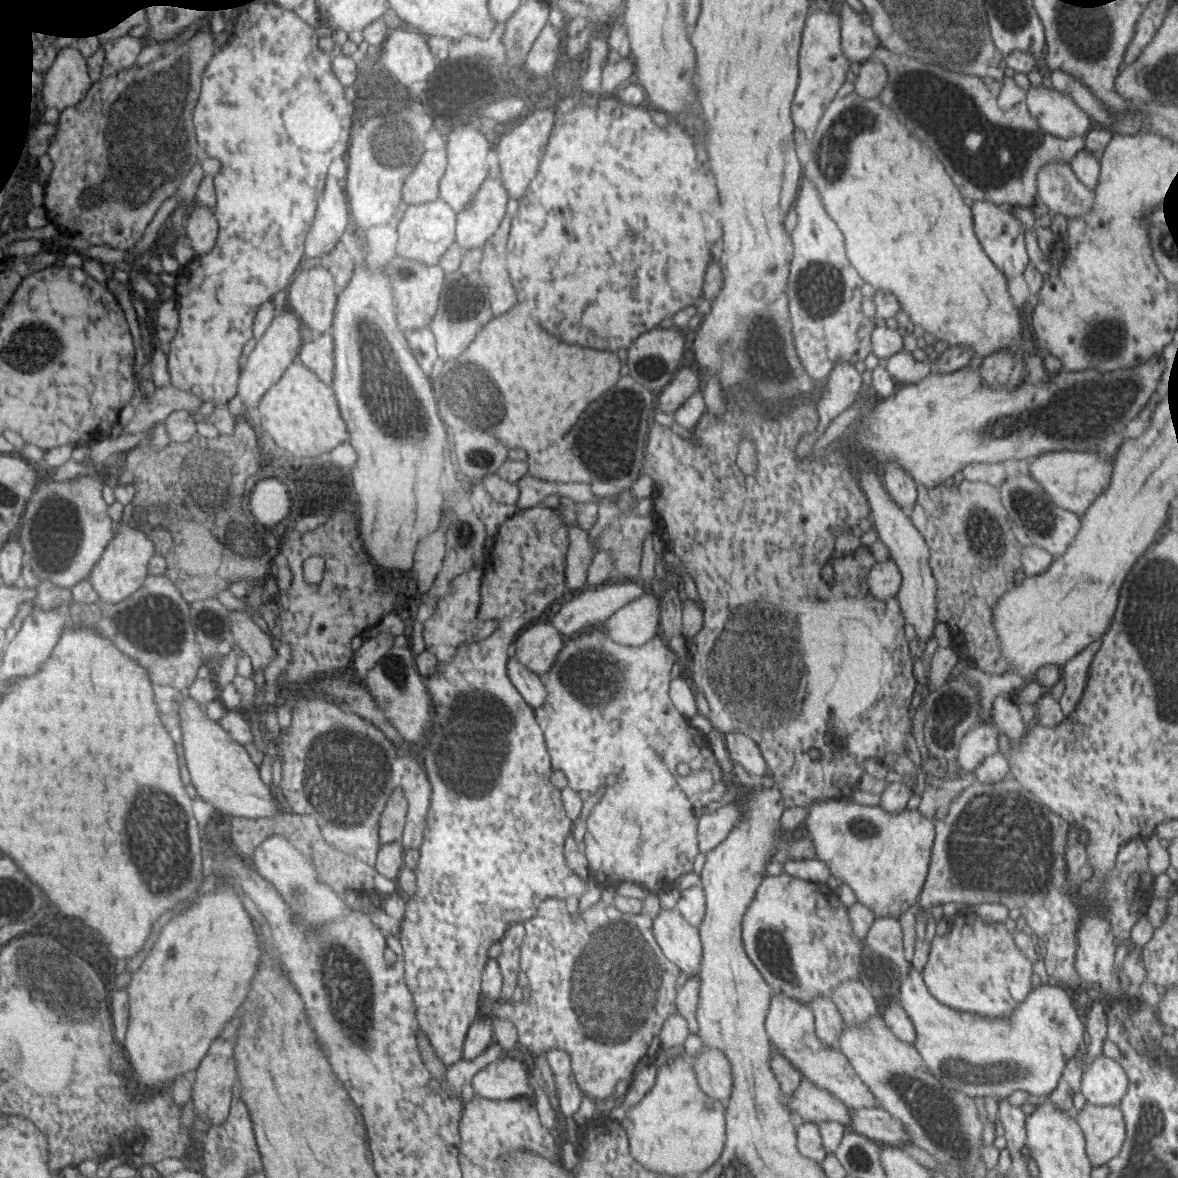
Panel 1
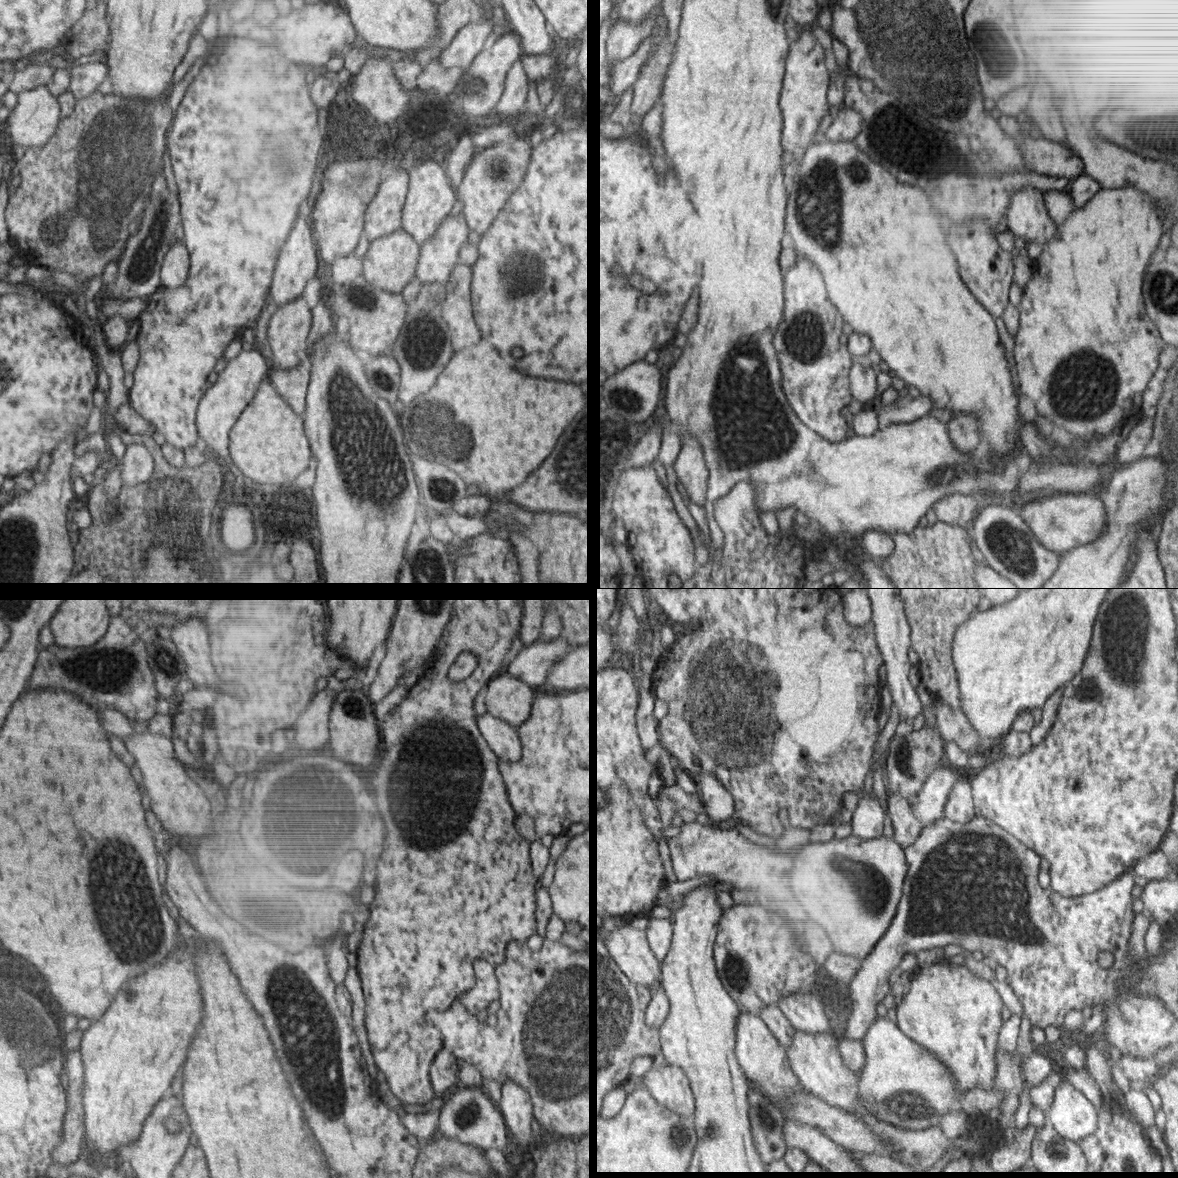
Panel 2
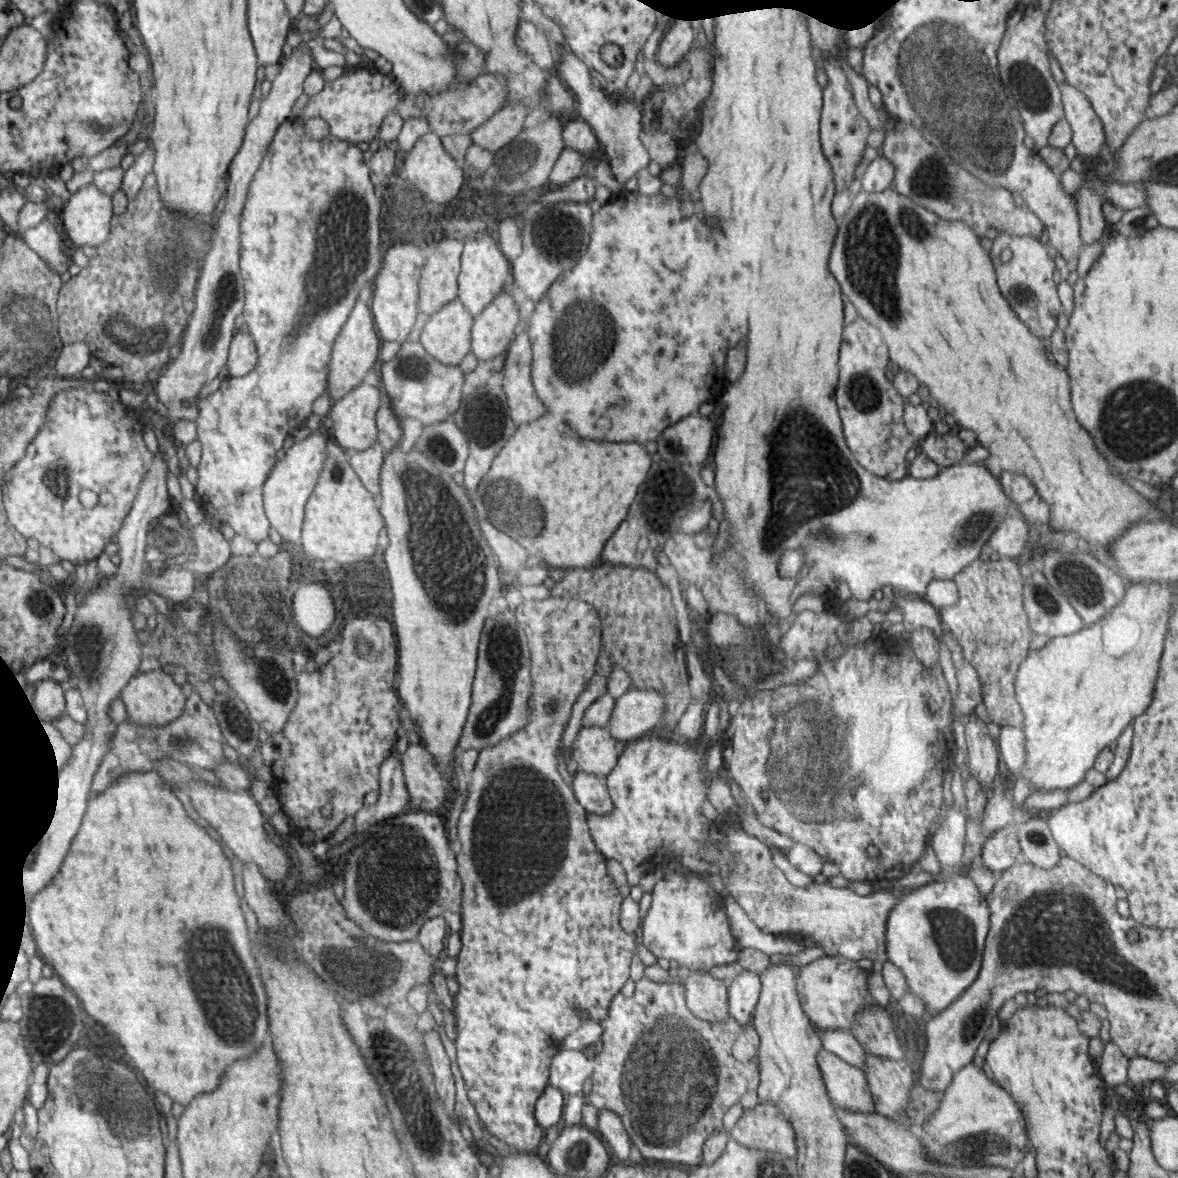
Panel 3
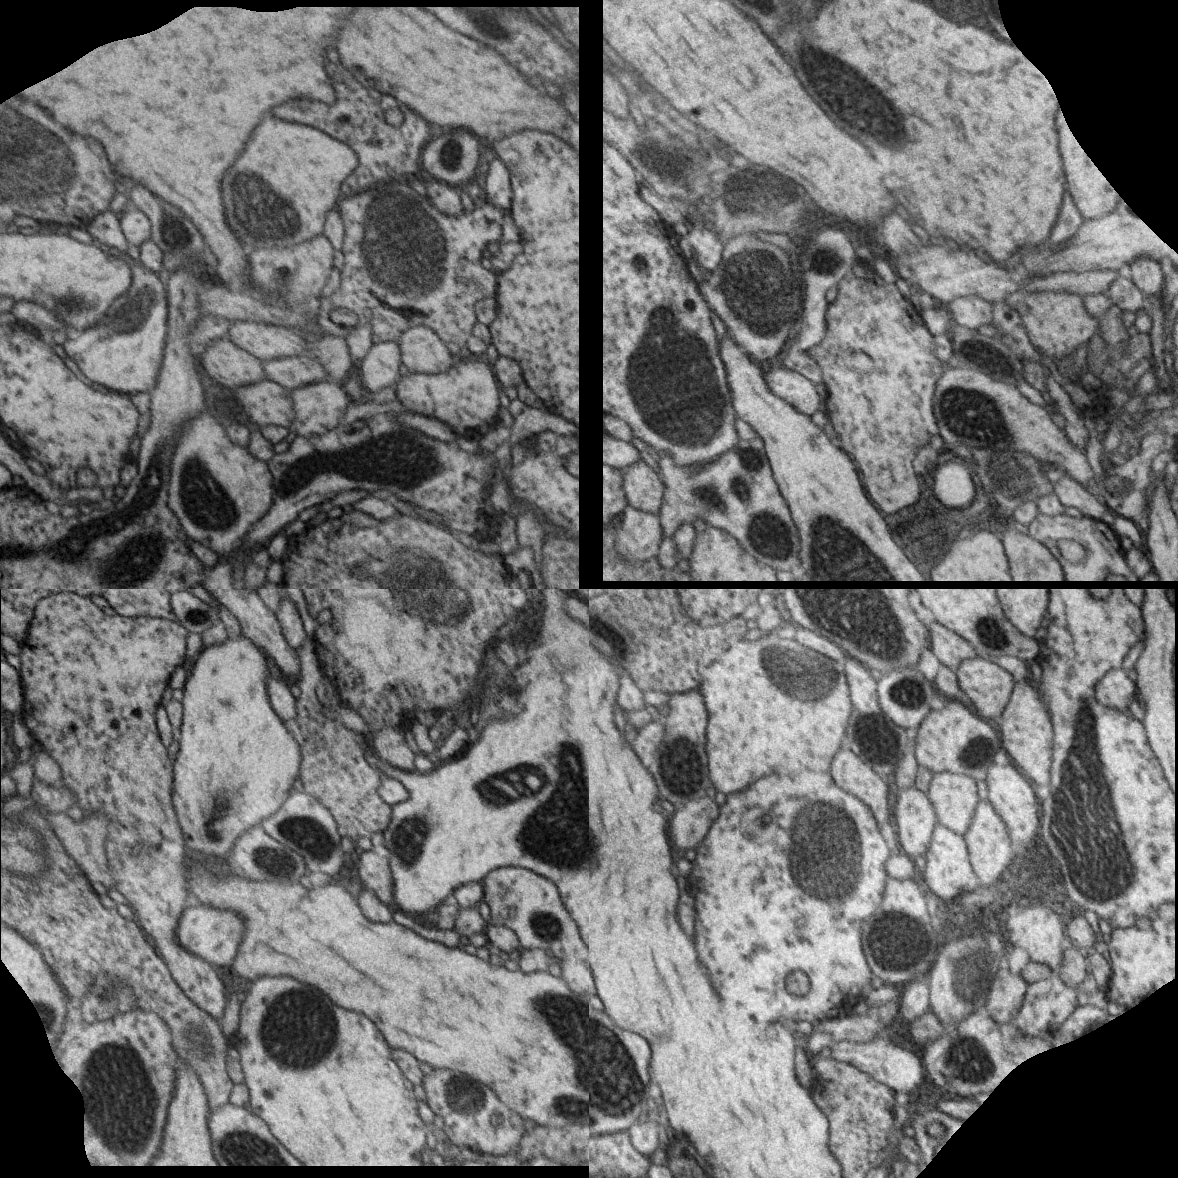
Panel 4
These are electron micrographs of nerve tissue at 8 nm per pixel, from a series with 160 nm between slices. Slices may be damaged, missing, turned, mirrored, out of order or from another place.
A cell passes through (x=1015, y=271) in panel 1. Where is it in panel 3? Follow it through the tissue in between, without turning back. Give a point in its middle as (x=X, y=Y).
(x=1027, y=282)

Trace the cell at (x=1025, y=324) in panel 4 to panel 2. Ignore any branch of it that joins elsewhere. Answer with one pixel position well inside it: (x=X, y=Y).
(x=82, y=620)

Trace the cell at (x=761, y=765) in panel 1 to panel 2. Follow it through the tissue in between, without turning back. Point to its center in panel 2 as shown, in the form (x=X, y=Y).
(x=718, y=804)

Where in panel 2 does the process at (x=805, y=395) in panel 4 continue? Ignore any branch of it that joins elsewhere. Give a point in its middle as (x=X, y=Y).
(x=353, y=730)

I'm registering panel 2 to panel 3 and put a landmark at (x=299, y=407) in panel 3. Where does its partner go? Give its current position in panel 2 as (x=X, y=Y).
(x=226, y=328)

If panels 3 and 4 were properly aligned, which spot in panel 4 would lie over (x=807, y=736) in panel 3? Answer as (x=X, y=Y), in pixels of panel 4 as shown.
(x=444, y=603)

